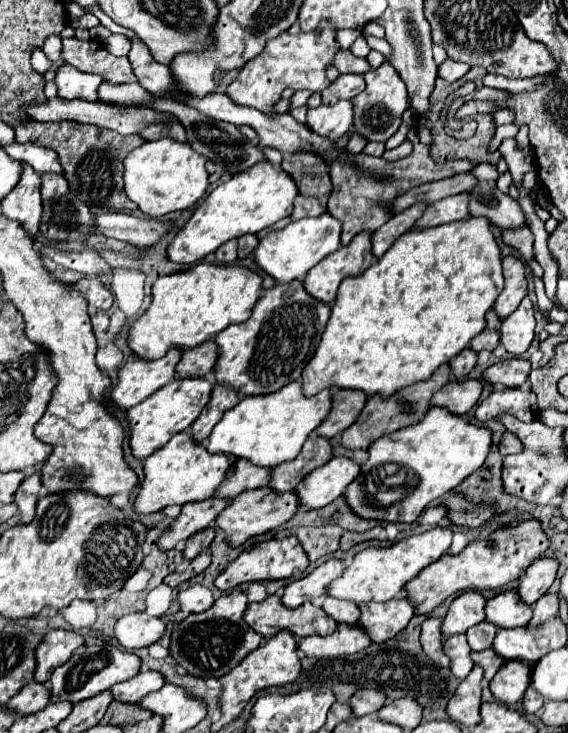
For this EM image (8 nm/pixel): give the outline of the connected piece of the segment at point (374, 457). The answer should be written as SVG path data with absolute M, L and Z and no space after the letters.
M432 407L428 411L428 417L424 417L424 421L420 421L418 425L412 425L408 429L400 429L400 431L390 433L388 437L380 437L380 441L372 443L368 449L370 457L362 465L362 469L372 469L372 467L380 467L386 463L398 463L400 467L414 471L414 475L418 477L416 491L412 491L406 499L402 499L390 507L378 507L372 497L364 495L366 493L366 479L364 479L364 473L360 473L360 477L352 485L348 485L348 489L346 489L348 505L352 507L354 513L358 513L360 517L366 517L366 519L412 523L426 509L428 503L432 503L434 499L452 491L470 473L480 469L490 447L492 447L492 431L490 429L476 427L474 423L466 421L464 417L458 417L456 413L452 413L448 409Z

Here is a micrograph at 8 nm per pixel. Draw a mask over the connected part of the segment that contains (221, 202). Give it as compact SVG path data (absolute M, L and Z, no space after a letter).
M260 161L246 171L232 175L228 181L218 185L194 211L192 219L178 231L176 239L168 247L168 257L176 263L194 263L208 253L214 253L222 243L246 235L258 233L264 227L288 217L298 197L298 185L292 175L276 169L270 161Z

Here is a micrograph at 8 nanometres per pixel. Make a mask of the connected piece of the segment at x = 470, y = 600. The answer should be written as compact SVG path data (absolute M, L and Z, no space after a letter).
M468 591L468 593L456 597L450 603L450 609L442 621L442 637L448 639L452 635L466 633L470 627L484 621L486 619L484 603L486 603L486 599L476 591Z

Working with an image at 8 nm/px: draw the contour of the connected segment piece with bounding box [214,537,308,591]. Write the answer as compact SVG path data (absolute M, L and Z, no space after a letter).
M284 537L284 539L268 539L260 541L248 549L244 549L214 581L214 585L222 591L234 589L240 583L246 581L266 581L266 579L288 579L288 577L300 577L304 569L308 567L308 557L296 537Z

